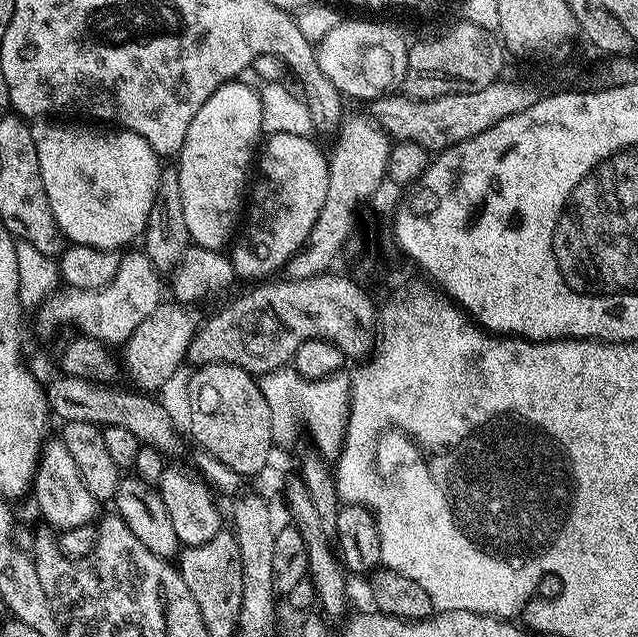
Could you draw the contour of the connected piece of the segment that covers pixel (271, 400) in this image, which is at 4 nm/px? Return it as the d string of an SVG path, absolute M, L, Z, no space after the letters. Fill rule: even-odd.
M289 365L261 375L257 383L260 392L264 392L264 401L272 416L275 447L290 447L305 428L323 459L328 458L332 462L340 456L346 438L346 421L350 416L352 378L349 373L339 372L325 379L304 378L293 365Z

